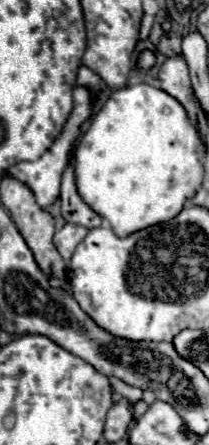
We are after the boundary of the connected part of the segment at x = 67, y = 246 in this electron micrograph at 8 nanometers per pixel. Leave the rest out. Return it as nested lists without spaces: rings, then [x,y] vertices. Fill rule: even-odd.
[[[65,224],[61,230],[55,232],[53,236],[53,244],[59,250],[59,254],[63,256],[63,260],[71,260],[73,250],[77,248],[77,244],[85,238],[87,230],[83,226],[75,226],[75,224]]]

